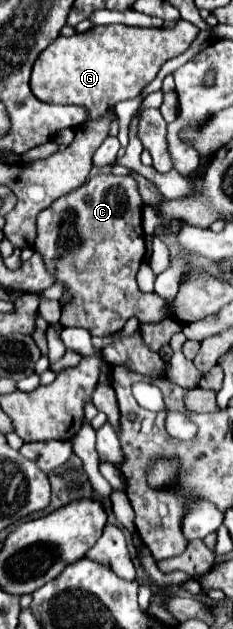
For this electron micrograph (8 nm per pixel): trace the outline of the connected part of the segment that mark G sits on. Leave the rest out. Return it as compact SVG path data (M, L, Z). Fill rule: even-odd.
M180 21L176 23L172 29L146 29L146 27L128 27L128 25L96 25L92 29L88 29L86 33L76 33L72 37L58 37L54 39L36 59L34 67L32 67L32 77L30 77L30 87L36 98L46 103L62 104L62 105L82 105L88 107L90 111L90 119L98 119L102 115L110 115L112 119L114 115L114 105L118 101L124 99L134 99L138 97L138 93L144 89L144 85L148 85L160 71L160 67L184 53L190 43L198 37L200 29L188 21Z

